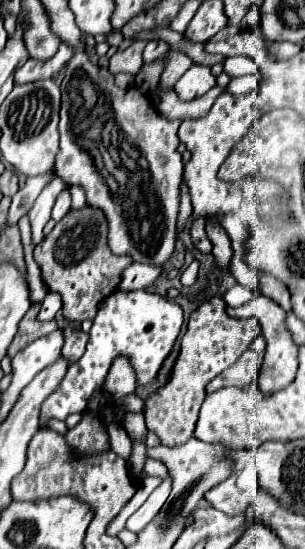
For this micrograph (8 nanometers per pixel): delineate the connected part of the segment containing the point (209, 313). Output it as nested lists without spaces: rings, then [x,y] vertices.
[[[210,296],[202,300],[190,314],[186,334],[180,342],[180,354],[174,362],[168,382],[152,392],[144,400],[144,418],[150,432],[154,432],[164,446],[180,446],[194,436],[194,426],[198,420],[200,404],[204,402],[204,386],[232,366],[252,340],[260,334],[260,324],[256,318],[232,318],[226,312],[226,302],[222,296]]]

